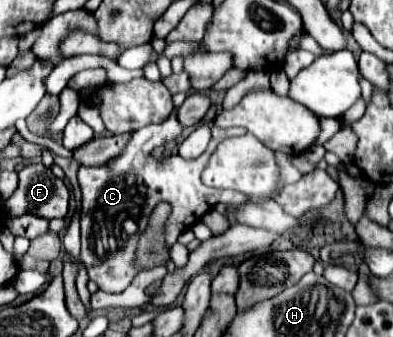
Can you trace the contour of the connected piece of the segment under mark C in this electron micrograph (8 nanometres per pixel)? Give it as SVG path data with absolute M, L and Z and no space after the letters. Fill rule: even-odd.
M177 109L167 117L167 121L159 125L147 125L139 131L133 131L131 141L127 143L127 151L107 163L107 167L81 167L79 169L79 187L83 193L83 211L81 211L81 259L87 267L89 279L99 285L101 291L121 293L135 277L135 269L131 265L135 243L139 231L143 231L149 213L155 209L159 201L171 203L171 215L167 219L167 243L173 245L175 239L193 227L207 211L211 211L217 203L239 205L243 203L243 195L237 191L213 189L201 183L201 173L207 167L209 157L217 149L217 145L235 135L245 135L243 129L231 127L221 129L213 127L213 139L203 155L197 159L183 159L181 155L171 155L169 159L155 161L151 157L153 147L161 143L175 141L183 131L183 125L177 119ZM135 221L139 231L125 231L123 223Z

